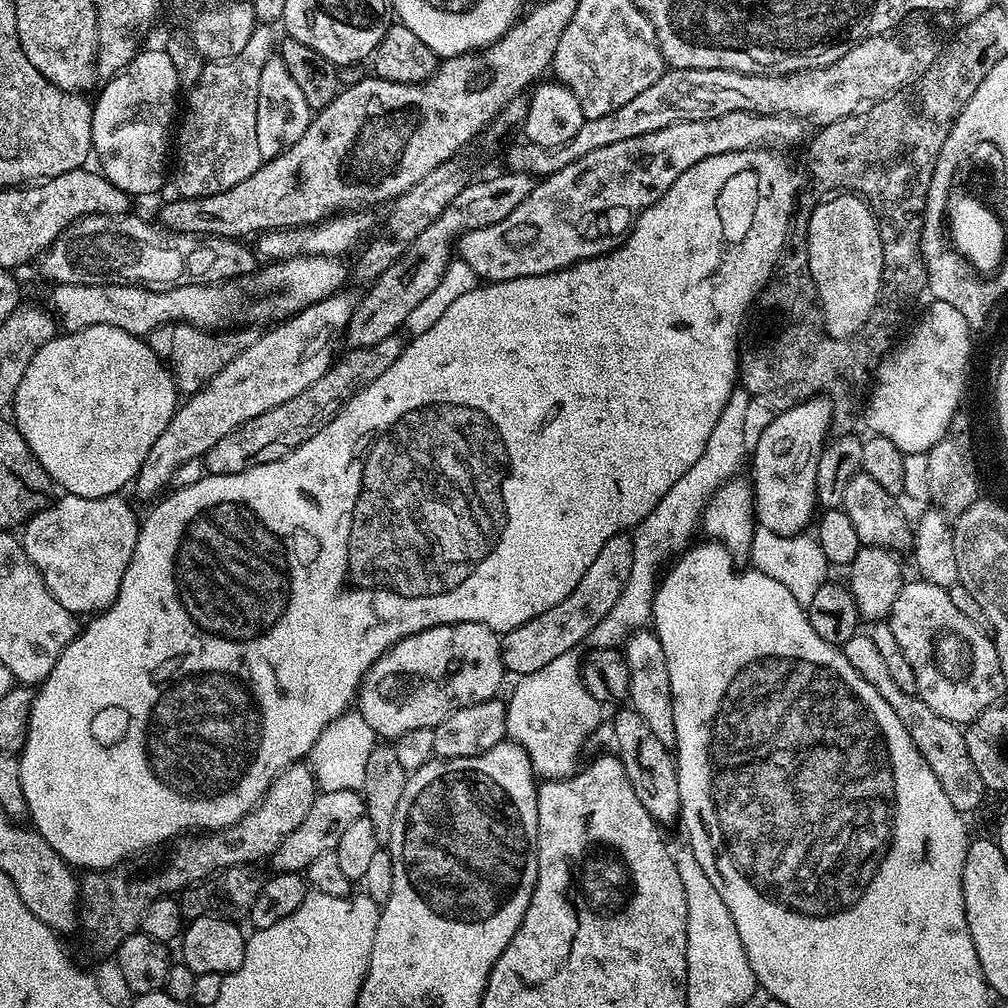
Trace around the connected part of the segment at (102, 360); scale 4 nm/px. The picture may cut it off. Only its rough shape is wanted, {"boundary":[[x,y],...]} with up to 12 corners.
{"boundary":[[90,326],[30,358],[11,415],[53,485],[135,481],[178,407],[147,339]]}

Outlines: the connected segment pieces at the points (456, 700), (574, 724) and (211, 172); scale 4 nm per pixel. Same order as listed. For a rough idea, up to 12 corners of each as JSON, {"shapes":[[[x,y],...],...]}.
{"shapes":[[[474,622],[402,638],[360,681],[377,737],[493,699],[500,636]],[[581,653],[519,677],[505,735],[543,781],[578,771],[602,720]],[[257,25],[205,63],[176,132],[179,197],[224,193],[263,164],[258,85],[278,42]]]}

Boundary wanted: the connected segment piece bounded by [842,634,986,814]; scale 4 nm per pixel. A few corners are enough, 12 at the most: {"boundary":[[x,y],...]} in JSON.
{"boundary":[[871,635],[842,645],[846,662],[906,726],[950,806],[986,796],[964,728],[898,690]]}

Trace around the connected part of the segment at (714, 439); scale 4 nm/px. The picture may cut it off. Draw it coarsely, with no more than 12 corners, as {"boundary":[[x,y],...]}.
{"boundary":[[733,388],[698,462],[631,533],[618,602],[588,636],[617,647],[649,625],[662,569],[750,448],[753,397]]}

